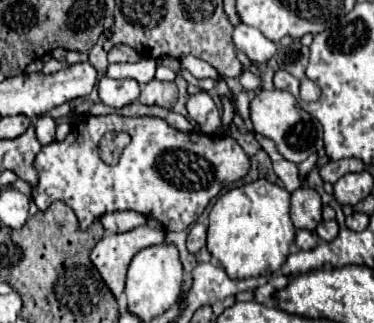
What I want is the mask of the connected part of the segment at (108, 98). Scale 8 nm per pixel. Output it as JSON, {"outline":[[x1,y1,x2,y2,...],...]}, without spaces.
{"outline":[[102,77,98,83,98,91,100,91,100,99,104,105,120,109,120,107,138,99,140,85,134,79,116,81,110,77]]}

